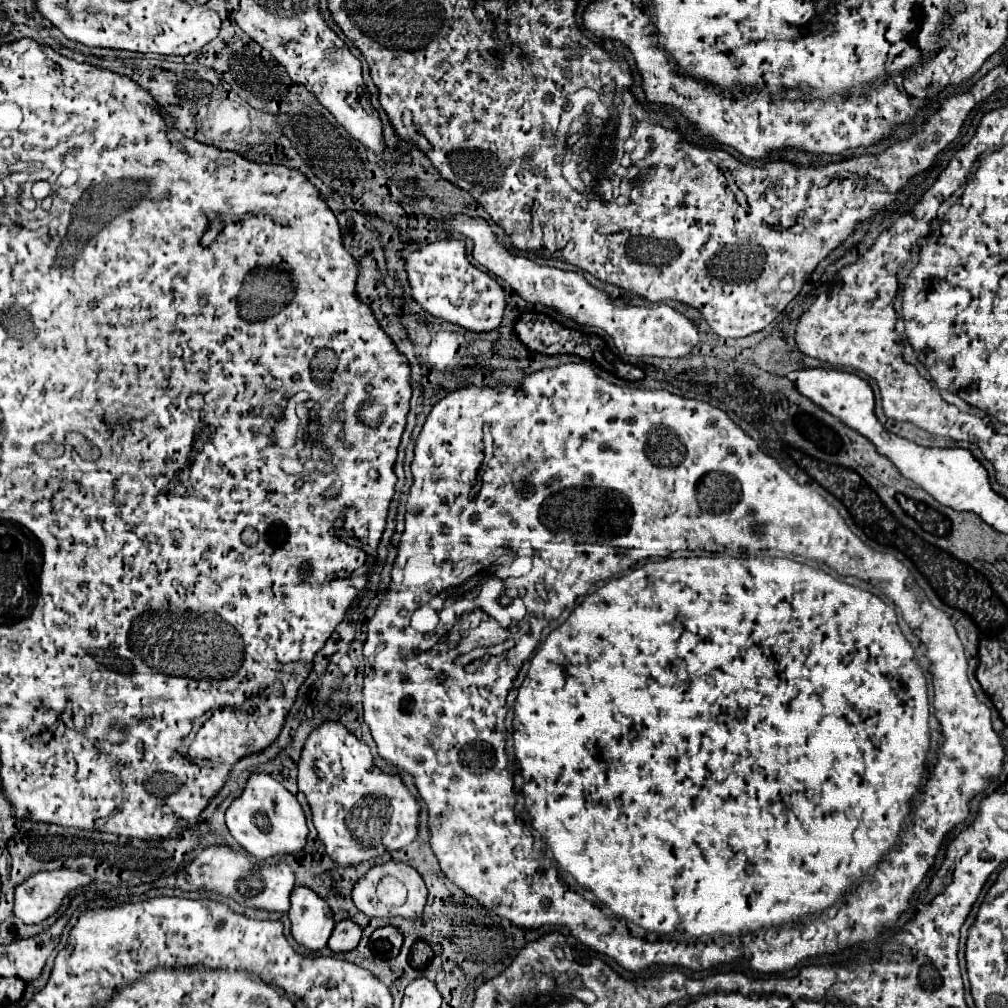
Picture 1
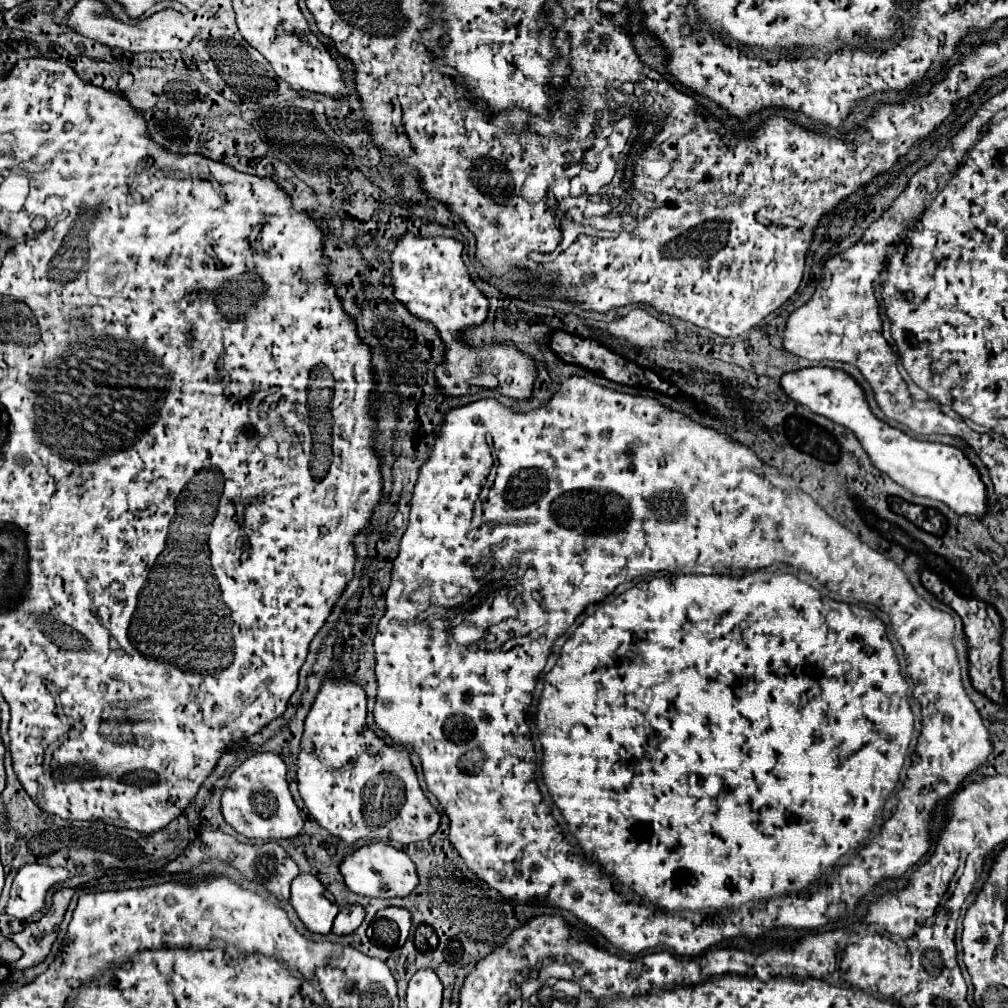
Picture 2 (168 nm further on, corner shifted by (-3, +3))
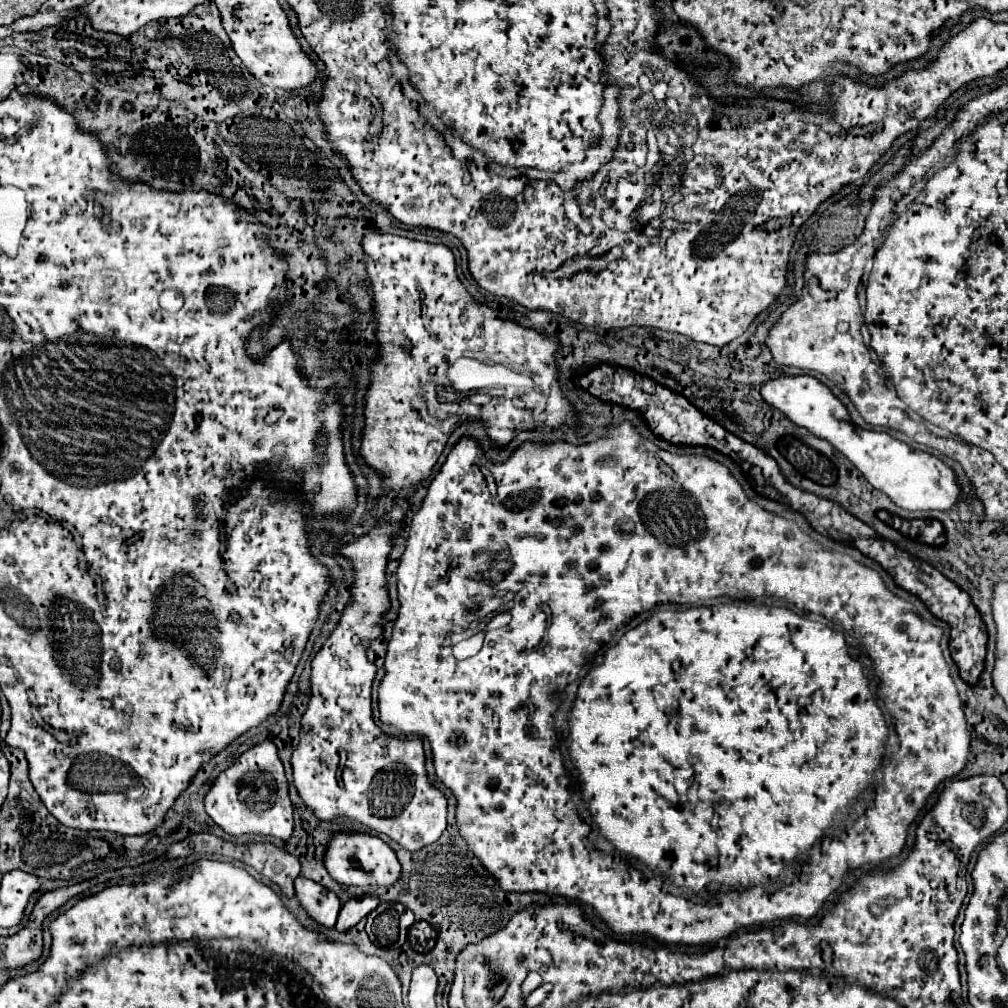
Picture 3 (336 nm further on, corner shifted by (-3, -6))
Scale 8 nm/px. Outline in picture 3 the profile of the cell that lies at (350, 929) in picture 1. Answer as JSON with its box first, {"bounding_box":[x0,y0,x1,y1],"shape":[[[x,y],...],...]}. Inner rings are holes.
{"bounding_box":[335,897,379,931],"shape":[[[363,897],[363,899],[351,899],[351,901],[347,901],[341,907],[341,913],[339,913],[339,919],[335,923],[335,929],[337,931],[349,931],[349,929],[353,929],[377,905],[379,905],[379,901],[375,901],[373,897]]]}

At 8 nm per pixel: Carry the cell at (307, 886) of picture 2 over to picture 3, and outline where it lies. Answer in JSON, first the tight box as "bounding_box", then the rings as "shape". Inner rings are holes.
{"bounding_box":[295,875,341,927],"shape":[[[299,875],[295,881],[295,897],[299,899],[305,913],[323,927],[333,927],[341,909],[341,903],[335,893],[323,889],[319,883]]]}

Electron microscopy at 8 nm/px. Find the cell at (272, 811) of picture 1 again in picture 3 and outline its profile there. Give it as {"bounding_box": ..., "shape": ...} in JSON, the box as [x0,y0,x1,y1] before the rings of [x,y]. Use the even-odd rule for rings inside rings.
{"bounding_box":[205,741,293,841],"shape":[[[263,741],[237,757],[237,761],[215,779],[205,797],[205,811],[233,837],[265,835],[287,841],[293,835],[293,805],[287,795],[287,779],[277,747],[271,741]]]}

